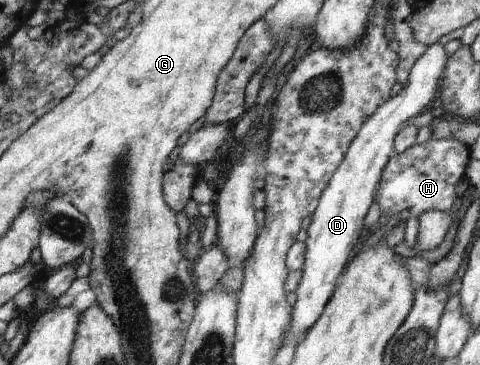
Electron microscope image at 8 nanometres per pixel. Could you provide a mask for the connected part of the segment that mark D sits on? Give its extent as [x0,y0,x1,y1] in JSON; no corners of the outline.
[282,43,448,346]

